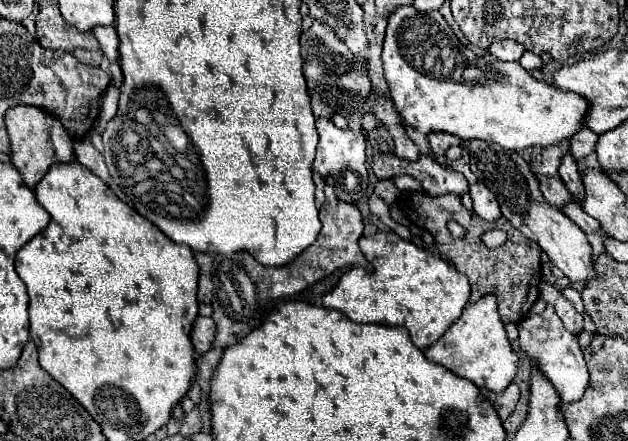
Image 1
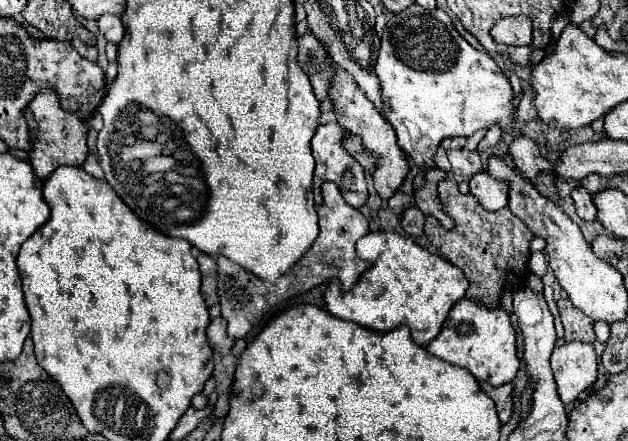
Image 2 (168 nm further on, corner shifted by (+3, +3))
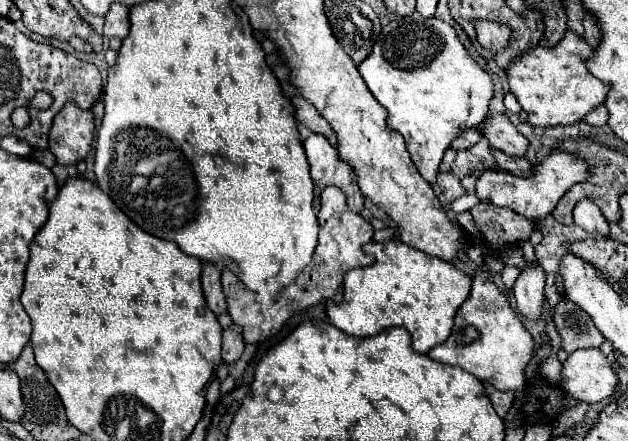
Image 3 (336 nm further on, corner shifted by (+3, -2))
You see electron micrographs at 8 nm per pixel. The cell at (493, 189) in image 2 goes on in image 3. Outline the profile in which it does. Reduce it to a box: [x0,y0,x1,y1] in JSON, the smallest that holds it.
[475,151,589,221]

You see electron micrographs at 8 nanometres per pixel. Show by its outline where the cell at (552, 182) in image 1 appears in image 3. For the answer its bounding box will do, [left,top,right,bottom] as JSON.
[479,115,529,157]

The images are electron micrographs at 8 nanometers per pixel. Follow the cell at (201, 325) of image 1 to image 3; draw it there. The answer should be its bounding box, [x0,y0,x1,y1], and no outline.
[223,327,245,363]

